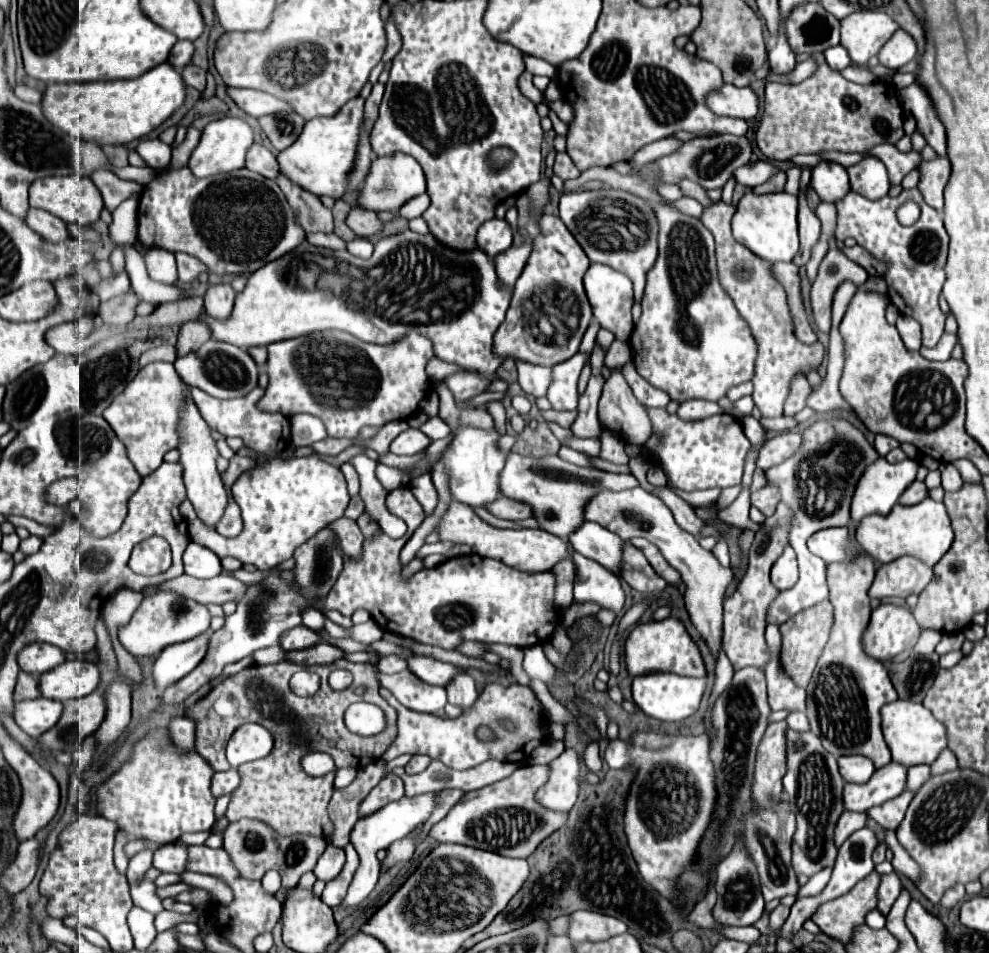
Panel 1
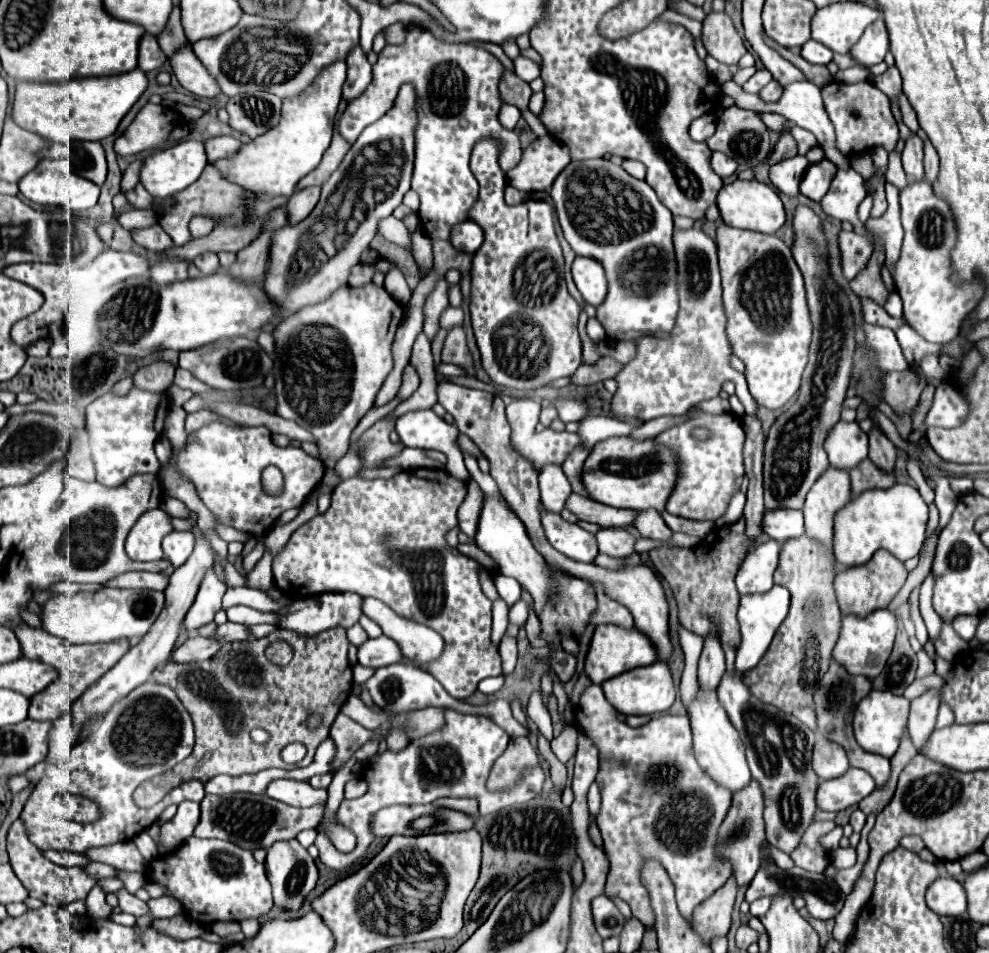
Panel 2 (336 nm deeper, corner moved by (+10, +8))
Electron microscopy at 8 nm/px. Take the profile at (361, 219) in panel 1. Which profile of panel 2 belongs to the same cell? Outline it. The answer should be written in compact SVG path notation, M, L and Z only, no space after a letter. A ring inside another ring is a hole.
M392 215L386 217L386 219L382 219L378 231L380 231L380 235L386 237L388 241L392 241L392 243L404 247L404 249L410 247L410 233L408 233L406 225L404 225L400 219L396 219L396 217L392 217Z

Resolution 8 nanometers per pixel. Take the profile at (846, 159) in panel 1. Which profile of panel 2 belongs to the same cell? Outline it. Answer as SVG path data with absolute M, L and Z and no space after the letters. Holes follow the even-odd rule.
M912 133L912 137L906 139L906 147L902 151L902 165L904 165L908 179L912 179L912 181L922 181L922 177L924 177L922 147L924 147L922 139L916 133Z

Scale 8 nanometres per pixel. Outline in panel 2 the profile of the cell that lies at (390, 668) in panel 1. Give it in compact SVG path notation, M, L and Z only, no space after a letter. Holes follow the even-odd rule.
M356 623L356 625L352 625L350 629L348 629L348 639L350 639L350 643L352 645L358 645L358 643L364 643L366 641L366 631L362 629L362 625L360 623Z

